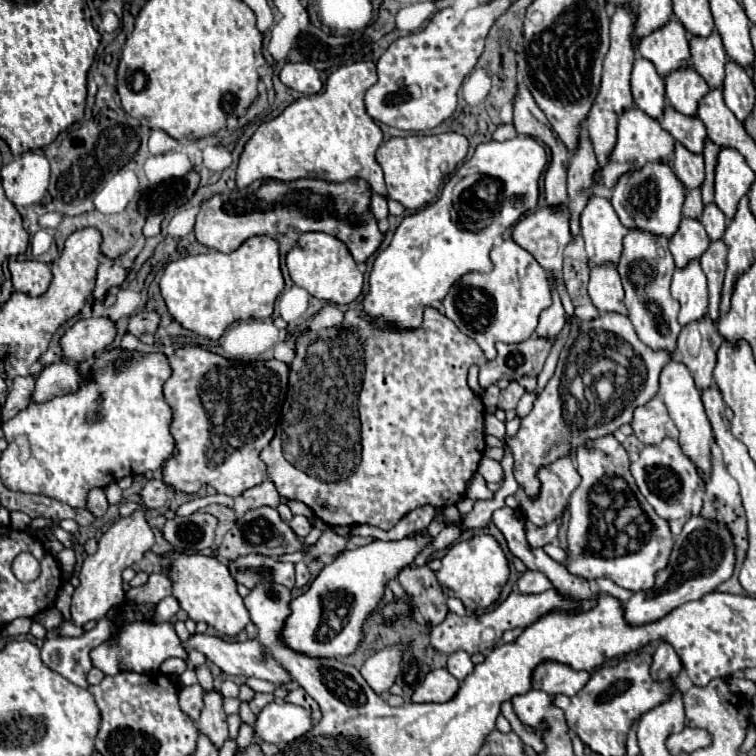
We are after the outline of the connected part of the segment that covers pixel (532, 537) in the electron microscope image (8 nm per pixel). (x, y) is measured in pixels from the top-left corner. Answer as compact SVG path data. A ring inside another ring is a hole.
M551 522L545 528L531 526L527 530L527 542L529 542L531 548L543 548L543 546L547 546L547 544L553 542L553 538L557 536L557 530L559 530L559 524L557 522Z

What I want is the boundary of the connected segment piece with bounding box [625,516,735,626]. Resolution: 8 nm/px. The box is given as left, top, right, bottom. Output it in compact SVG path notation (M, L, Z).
M691 516L689 522L683 526L681 536L675 536L671 560L667 568L657 574L653 590L635 592L625 602L625 618L633 626L659 620L673 608L691 600L699 600L707 592L713 592L721 582L731 578L733 568L735 568L735 544L727 524L713 522L703 516Z

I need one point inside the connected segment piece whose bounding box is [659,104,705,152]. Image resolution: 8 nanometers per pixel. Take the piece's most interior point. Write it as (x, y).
(690, 132)

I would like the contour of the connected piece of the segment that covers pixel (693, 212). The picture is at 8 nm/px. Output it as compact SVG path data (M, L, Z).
M701 188L689 190L685 196L685 204L683 204L683 216L691 216L691 218L699 218L699 214L703 212L703 200L701 200Z

